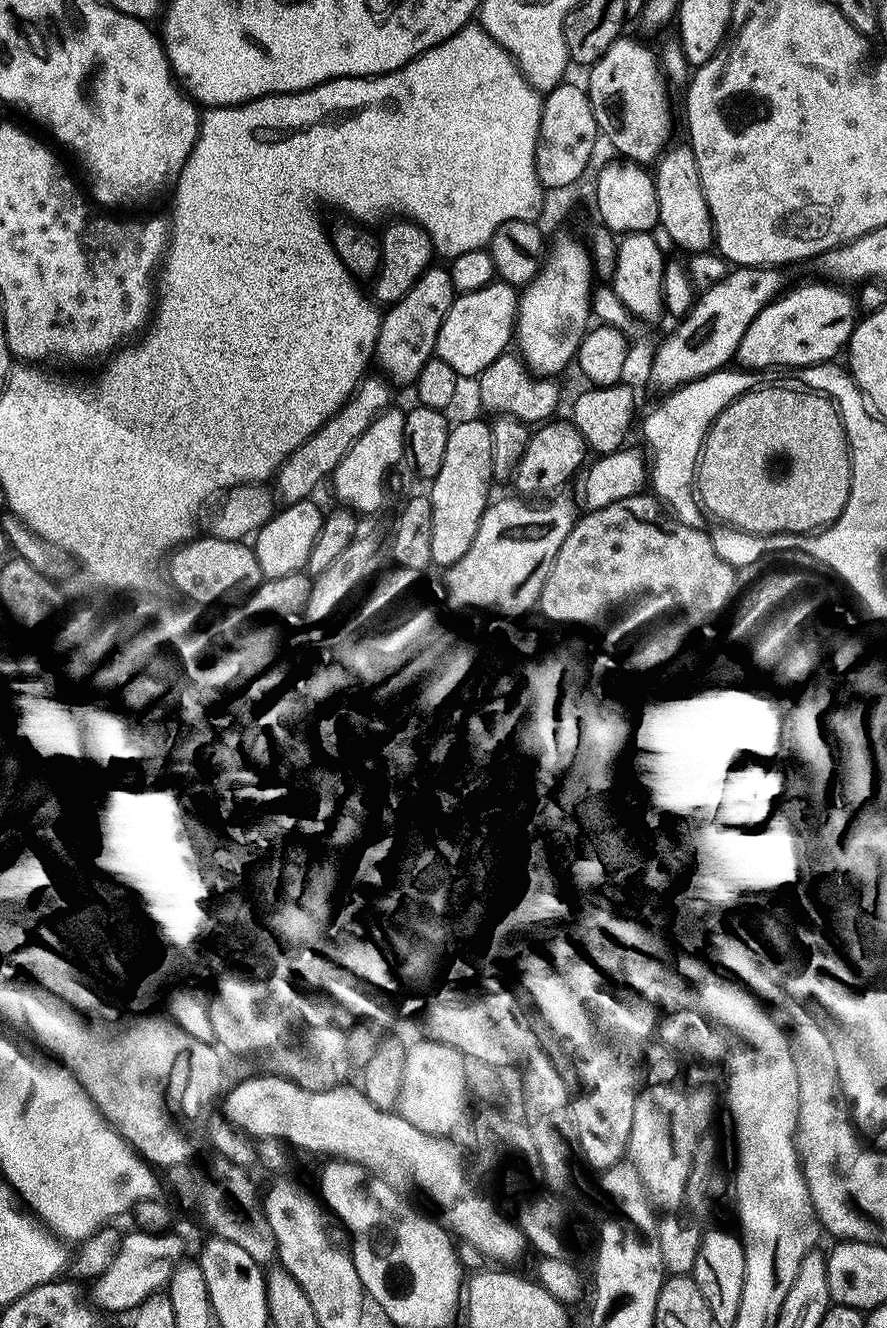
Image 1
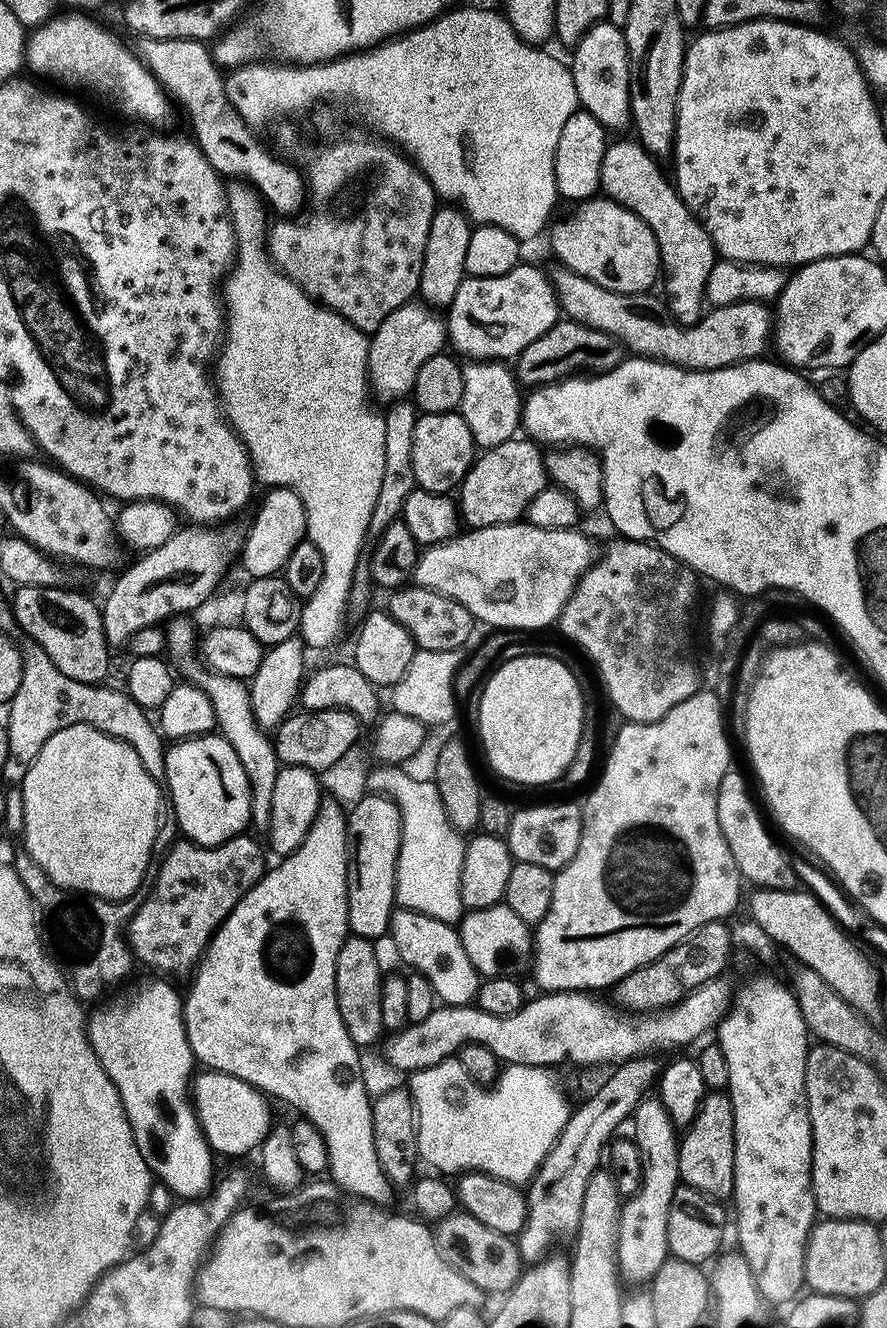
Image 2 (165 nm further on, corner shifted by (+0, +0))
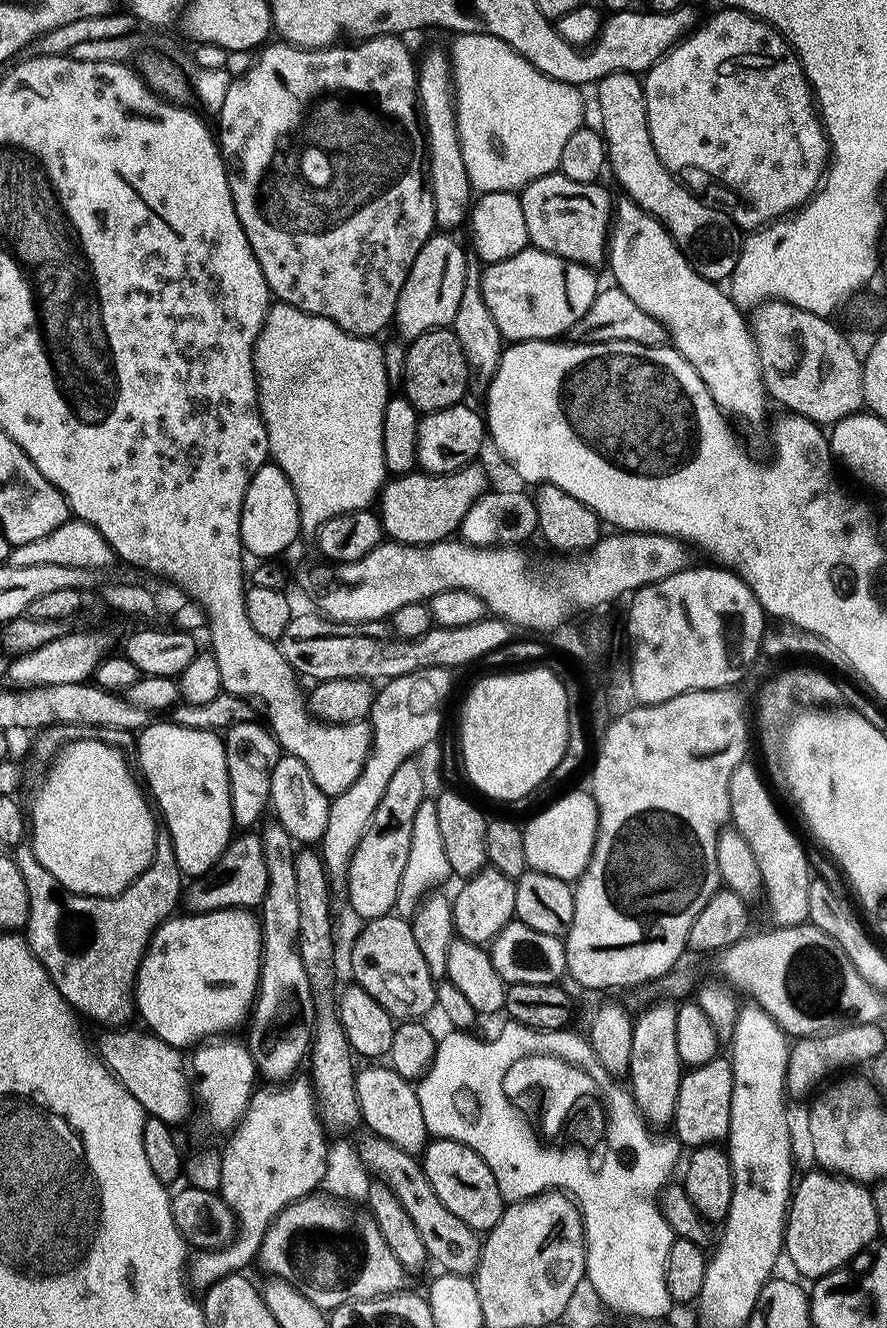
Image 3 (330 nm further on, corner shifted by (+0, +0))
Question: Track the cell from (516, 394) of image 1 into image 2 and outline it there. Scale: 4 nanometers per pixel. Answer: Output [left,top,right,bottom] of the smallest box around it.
[514,318,625,386]

